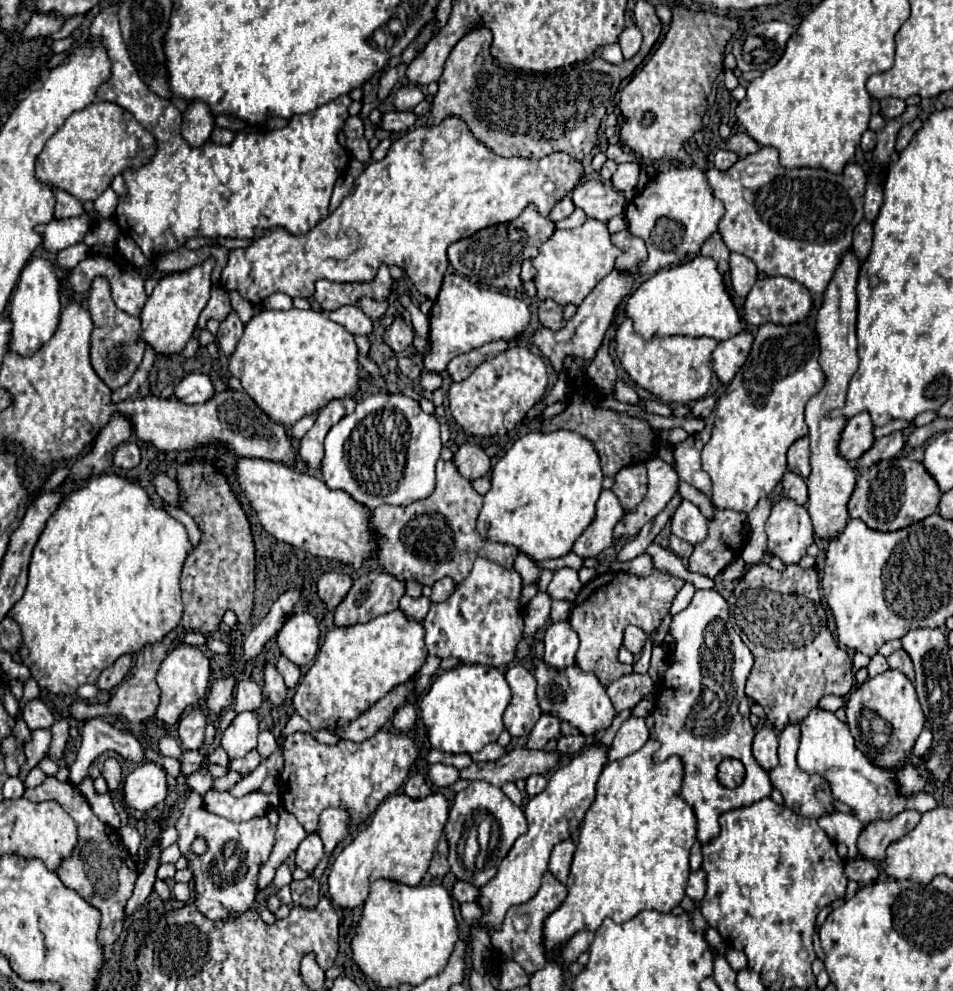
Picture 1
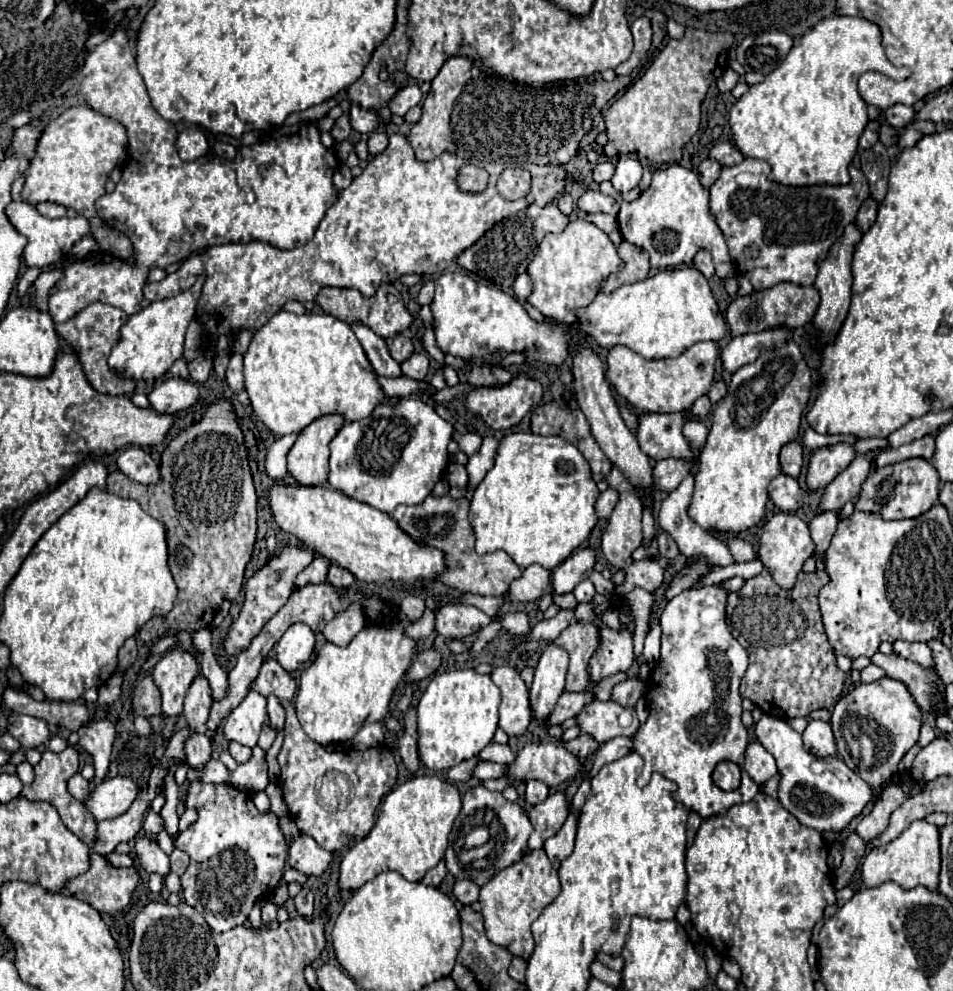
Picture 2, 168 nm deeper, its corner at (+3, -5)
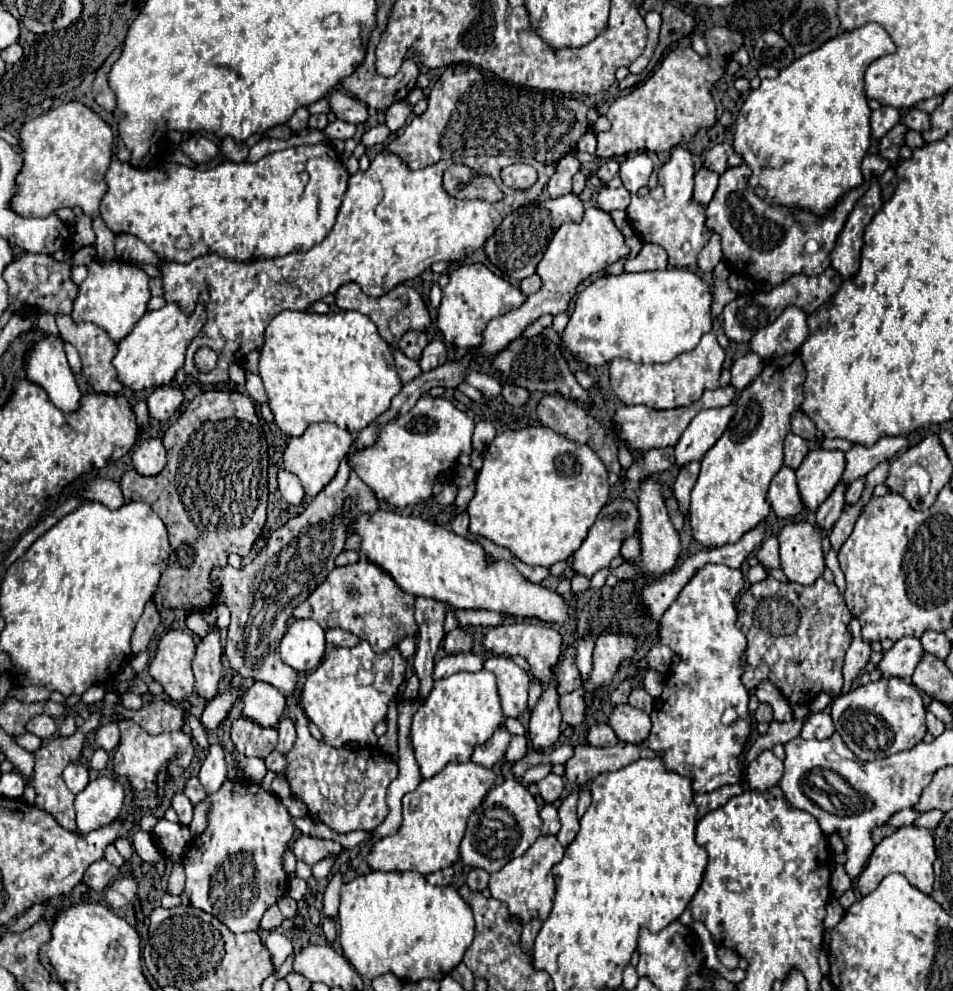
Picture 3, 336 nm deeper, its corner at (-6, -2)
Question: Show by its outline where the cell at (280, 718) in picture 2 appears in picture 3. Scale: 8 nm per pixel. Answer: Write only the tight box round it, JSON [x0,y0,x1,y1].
[276,718,296,754]

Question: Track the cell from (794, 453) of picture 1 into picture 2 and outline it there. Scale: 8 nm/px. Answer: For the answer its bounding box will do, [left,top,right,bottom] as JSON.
[781,441,803,477]

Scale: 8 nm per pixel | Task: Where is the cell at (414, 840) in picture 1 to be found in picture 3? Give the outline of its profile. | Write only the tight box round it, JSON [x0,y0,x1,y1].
[368,762,496,876]

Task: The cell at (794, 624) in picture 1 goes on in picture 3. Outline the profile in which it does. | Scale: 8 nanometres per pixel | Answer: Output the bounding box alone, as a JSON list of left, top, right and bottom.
[736,576,852,704]

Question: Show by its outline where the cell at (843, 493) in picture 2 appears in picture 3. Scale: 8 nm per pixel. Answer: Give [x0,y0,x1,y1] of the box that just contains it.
[816,484,846,530]

